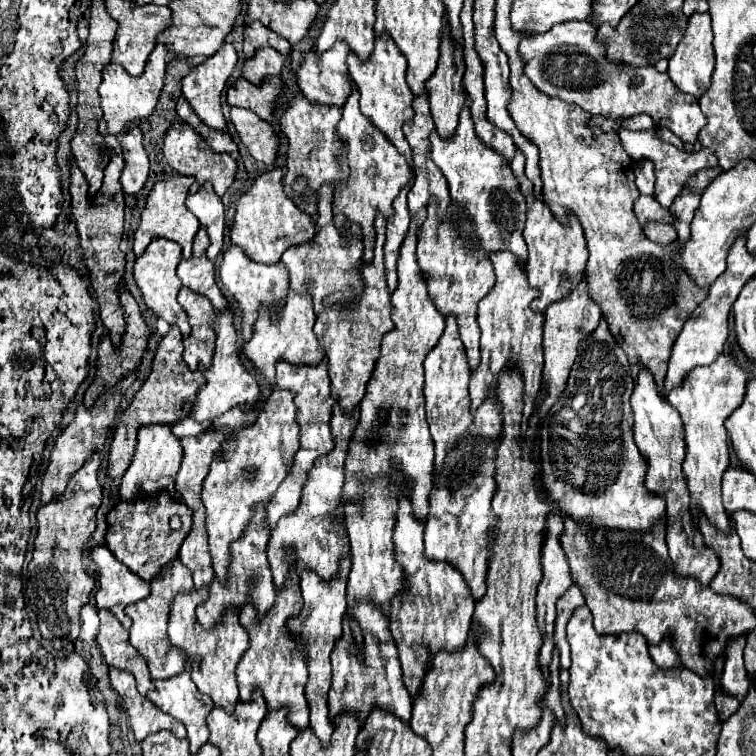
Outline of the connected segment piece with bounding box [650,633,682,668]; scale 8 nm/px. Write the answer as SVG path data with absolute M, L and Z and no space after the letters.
M669 633L660 644L650 646L650 656L652 656L652 660L654 660L660 668L674 668L676 662L678 662L678 666L682 666L680 656L678 656L678 652L676 652L674 646L672 646L672 640L669 638Z

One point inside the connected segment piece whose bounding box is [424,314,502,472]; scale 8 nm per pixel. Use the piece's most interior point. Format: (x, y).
(447, 370)

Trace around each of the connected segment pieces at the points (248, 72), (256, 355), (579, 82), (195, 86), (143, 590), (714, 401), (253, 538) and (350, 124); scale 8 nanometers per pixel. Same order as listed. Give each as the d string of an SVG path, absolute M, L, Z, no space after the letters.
M262 46L250 60L244 62L242 76L252 84L260 84L266 76L278 76L284 66L284 60L286 58L270 46Z
M288 290L284 306L274 312L268 308L260 308L260 316L254 324L254 334L252 340L244 344L244 354L252 362L252 366L264 374L270 382L274 382L274 372L276 372L276 362L280 358L292 362L292 364L310 364L316 366L324 358L324 350L320 340L314 334L314 306L312 306L312 296L310 294L298 294L294 290Z
M570 20L556 24L546 34L532 34L524 38L520 44L520 54L526 62L524 74L544 94L578 104L592 116L618 120L648 114L656 128L668 128L682 142L694 144L698 132L706 124L698 98L680 92L672 84L668 72L658 72L654 66L632 68L622 62L610 62L606 58L606 42L598 40L596 32L598 28L592 22Z
M222 44L222 48L220 48L214 56L206 58L200 66L192 68L192 70L182 78L182 94L184 94L186 100L192 104L194 112L200 116L200 120L202 120L206 126L214 128L214 130L224 130L224 128L226 128L226 120L224 120L222 108L220 108L220 92L224 90L224 84L226 84L228 76L232 74L232 70L234 70L234 66L236 66L236 60L238 60L238 56L236 56L234 46L232 46L232 44Z
M98 544L90 550L90 560L100 580L100 588L96 592L98 608L110 610L124 628L130 628L132 622L130 618L126 618L124 608L148 596L150 584L136 578L136 574L132 574L122 562L118 562L104 544Z
M720 354L716 362L708 366L698 366L688 372L680 386L676 386L668 394L668 402L680 412L684 422L684 442L686 442L686 460L684 460L684 476L688 482L690 498L692 498L692 514L698 520L700 510L708 516L708 520L718 528L728 532L730 520L728 512L722 506L720 482L722 474L730 464L730 446L728 432L724 428L724 420L742 404L746 394L748 374L738 366L732 354Z
M268 502L256 504L254 516L248 522L246 530L242 532L242 536L238 540L234 540L230 544L230 564L228 564L228 578L226 578L228 582L220 582L218 578L214 578L210 582L210 596L202 604L198 604L196 616L198 616L198 622L204 628L212 628L222 618L224 608L228 608L228 606L242 608L242 604L246 600L254 602L254 606L256 606L260 616L264 612L268 612L268 608L272 608L276 590L274 590L272 572L270 572L270 566L268 566L268 558L266 558L266 546L268 546L268 538L270 538L270 528L266 526L266 514L264 514L266 504Z
M350 78L350 96L344 102L344 112L340 122L336 124L336 134L344 140L348 154L348 178L346 186L334 192L336 198L336 226L344 226L344 222L358 222L362 226L362 242L364 242L364 262L372 260L374 248L374 218L380 212L384 218L392 216L392 200L400 194L400 190L412 178L412 170L408 162L398 154L398 150L388 142L388 138L360 112L358 106L358 86Z

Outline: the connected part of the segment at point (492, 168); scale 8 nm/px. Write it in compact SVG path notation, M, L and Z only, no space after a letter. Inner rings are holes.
M466 96L464 108L458 118L458 128L452 138L442 138L436 130L430 134L432 142L432 160L434 164L444 172L450 194L454 202L464 204L464 214L472 220L474 236L480 240L480 248L486 250L486 254L498 252L498 250L510 250L516 252L518 258L526 258L528 248L522 238L524 220L526 220L526 198L520 192L520 184L516 176L510 170L510 162L480 142L480 138L474 132L472 126L472 114L470 114L472 100ZM500 210L500 218L498 218Z

